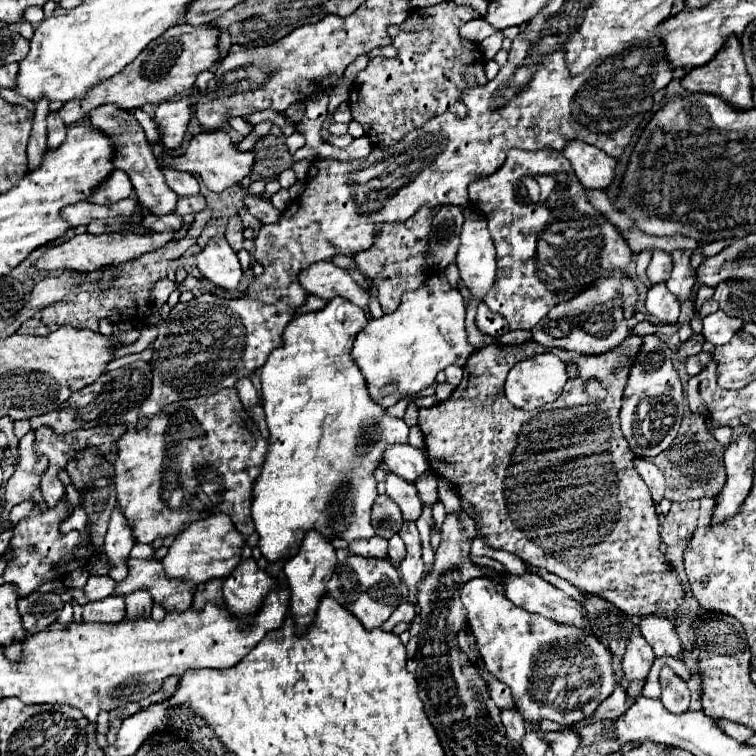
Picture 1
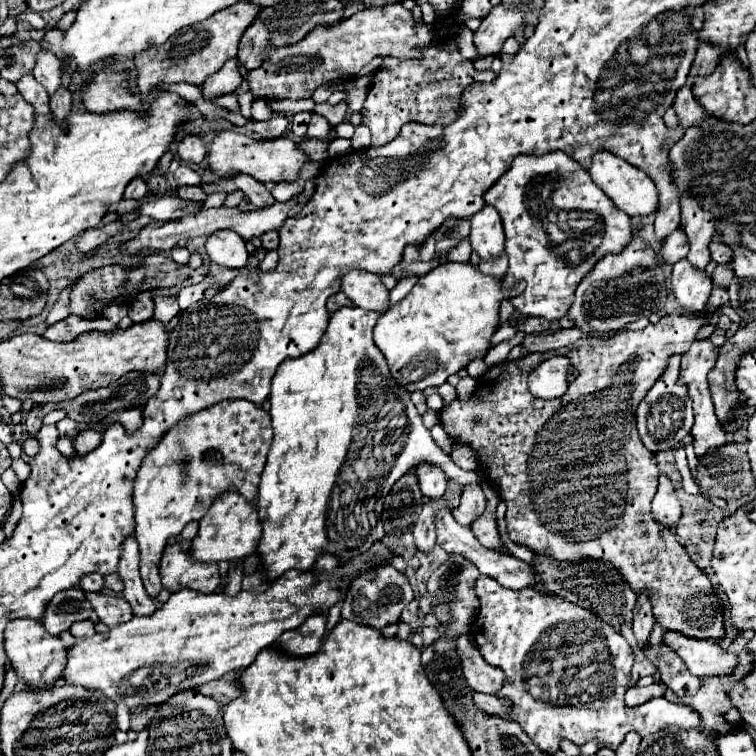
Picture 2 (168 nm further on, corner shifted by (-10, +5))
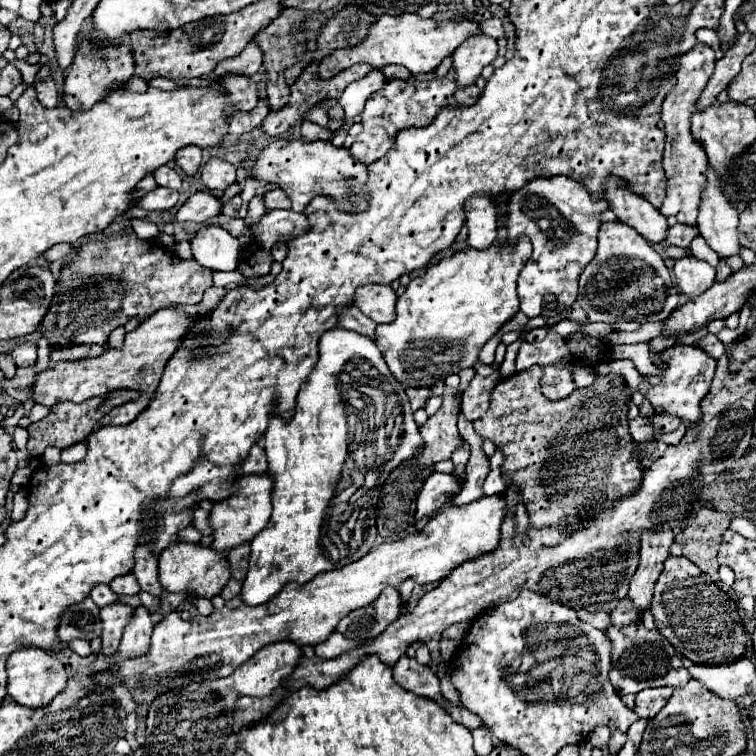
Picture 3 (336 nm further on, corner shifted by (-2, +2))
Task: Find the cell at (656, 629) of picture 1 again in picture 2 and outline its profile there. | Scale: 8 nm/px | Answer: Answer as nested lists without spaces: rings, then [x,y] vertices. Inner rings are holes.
[[[667,630],[663,634],[663,642],[677,652],[691,674],[703,678],[703,676],[721,676],[731,674],[731,670],[737,664],[735,654],[725,652],[719,648],[713,640],[699,640],[699,638],[687,638],[685,634]]]

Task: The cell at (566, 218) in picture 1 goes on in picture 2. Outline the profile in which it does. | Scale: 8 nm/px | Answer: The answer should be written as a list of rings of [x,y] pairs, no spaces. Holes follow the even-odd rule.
[[[561,150],[543,156],[515,156],[511,168],[483,198],[497,208],[507,236],[509,268],[501,282],[503,290],[515,288],[517,282],[527,284],[519,296],[509,298],[525,316],[545,320],[565,316],[583,276],[607,254],[621,254],[633,238],[631,216],[619,210],[593,184],[589,172]]]

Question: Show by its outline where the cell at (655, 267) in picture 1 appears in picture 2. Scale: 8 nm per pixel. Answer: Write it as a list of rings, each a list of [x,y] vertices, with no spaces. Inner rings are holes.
[[[675,230],[673,234],[667,236],[667,240],[663,242],[663,248],[659,252],[661,260],[667,264],[667,266],[673,266],[675,262],[683,260],[687,256],[687,250],[689,250],[689,244],[687,244],[687,236],[683,234],[683,230]]]

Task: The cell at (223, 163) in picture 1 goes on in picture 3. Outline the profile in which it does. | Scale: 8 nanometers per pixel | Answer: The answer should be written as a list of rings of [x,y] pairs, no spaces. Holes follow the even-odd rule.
[[[277,139],[269,143],[253,165],[255,179],[277,183],[293,203],[293,211],[303,211],[317,195],[333,197],[335,207],[343,213],[359,213],[367,209],[369,197],[363,193],[367,183],[367,165],[357,161],[349,149],[335,147],[331,141],[287,141]],[[351,179],[353,183],[341,183]]]

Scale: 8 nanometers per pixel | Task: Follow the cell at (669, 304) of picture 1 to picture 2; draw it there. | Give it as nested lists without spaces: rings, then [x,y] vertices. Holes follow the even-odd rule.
[[[679,260],[671,272],[671,292],[677,304],[687,312],[701,312],[711,294],[711,278],[693,268],[687,260]]]

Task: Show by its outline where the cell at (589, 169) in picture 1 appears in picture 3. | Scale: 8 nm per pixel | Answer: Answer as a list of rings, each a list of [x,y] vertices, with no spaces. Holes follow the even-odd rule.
[[[615,177],[607,179],[605,187],[605,199],[621,223],[633,227],[651,245],[659,245],[667,239],[667,219],[651,203],[647,203],[645,197],[631,193]]]

